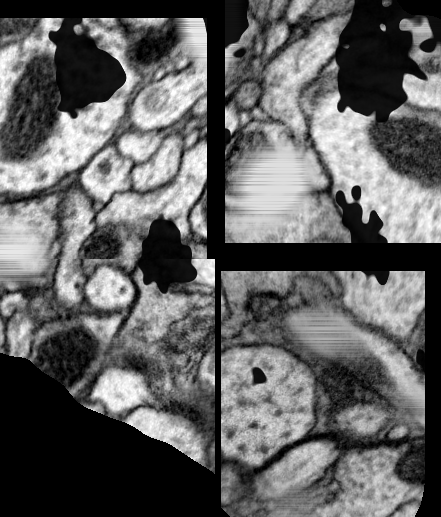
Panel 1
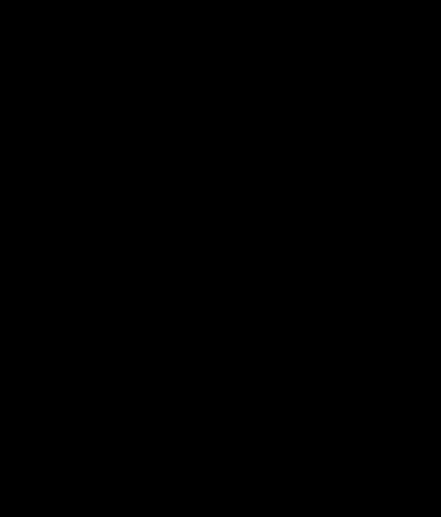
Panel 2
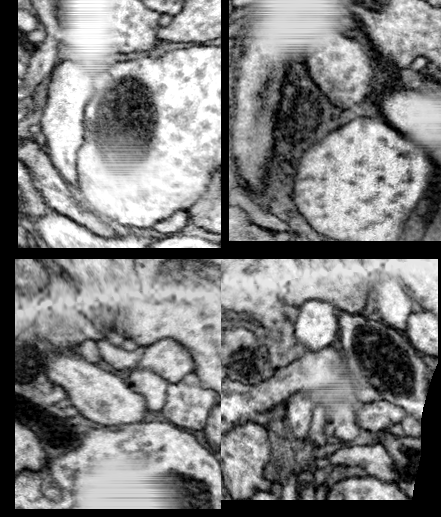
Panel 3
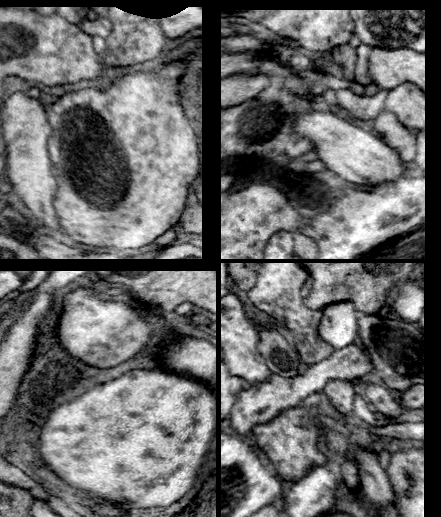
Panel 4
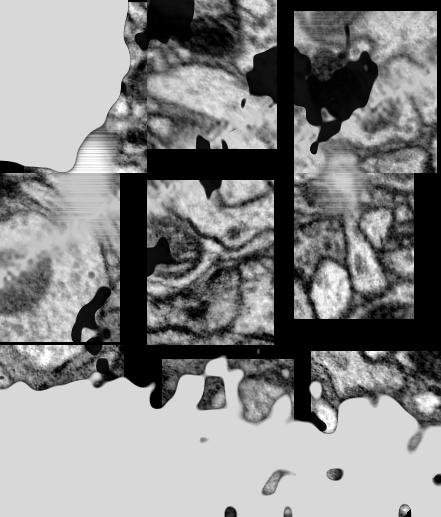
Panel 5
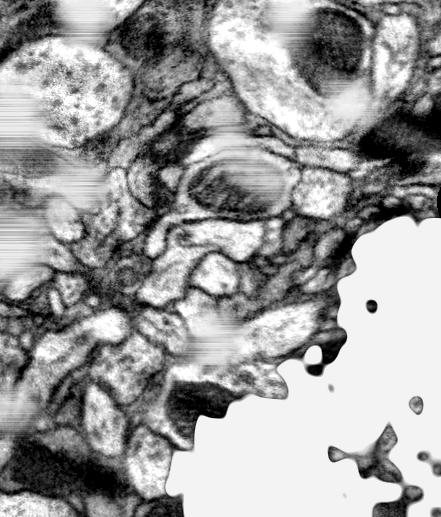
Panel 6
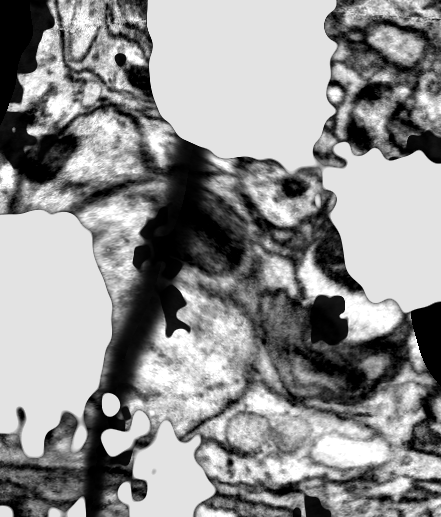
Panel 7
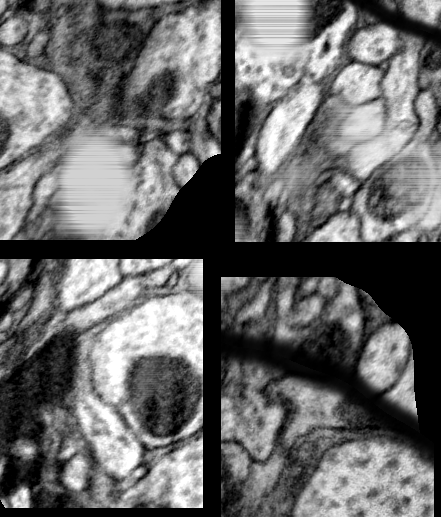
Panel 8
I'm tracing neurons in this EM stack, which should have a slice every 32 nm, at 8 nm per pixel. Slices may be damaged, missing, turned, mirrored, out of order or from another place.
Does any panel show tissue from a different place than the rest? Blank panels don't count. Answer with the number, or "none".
7

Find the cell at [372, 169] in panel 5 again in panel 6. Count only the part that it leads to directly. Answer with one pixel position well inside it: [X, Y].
[125, 372]

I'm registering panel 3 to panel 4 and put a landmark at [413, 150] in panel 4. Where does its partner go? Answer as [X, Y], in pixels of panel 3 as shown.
[161, 399]

